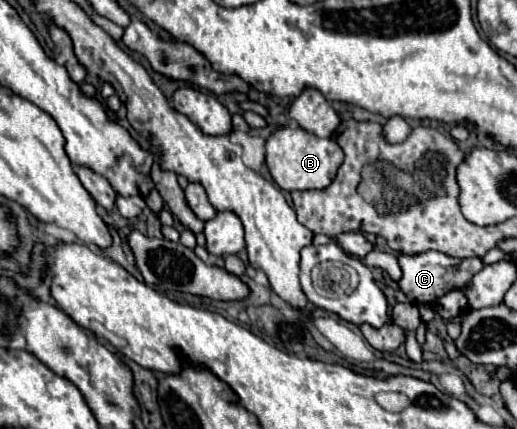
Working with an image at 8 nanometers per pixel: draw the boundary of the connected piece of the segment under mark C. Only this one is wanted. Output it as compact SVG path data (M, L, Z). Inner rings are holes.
M427 251L427 253L415 255L415 257L399 255L397 261L403 271L403 277L397 283L399 289L405 293L409 303L425 303L425 305L433 305L441 295L445 295L453 289L463 289L469 283L469 279L485 267L481 257L453 259L453 257L449 257L445 253L437 253L437 251Z

